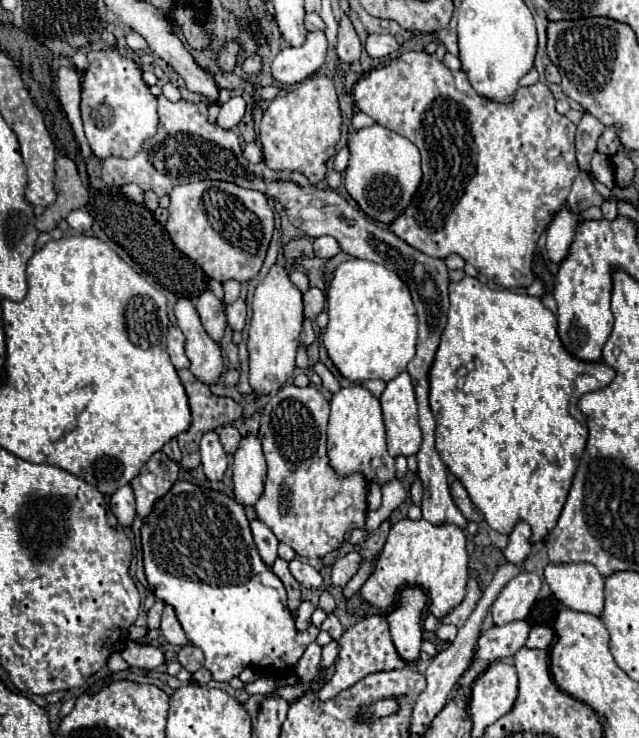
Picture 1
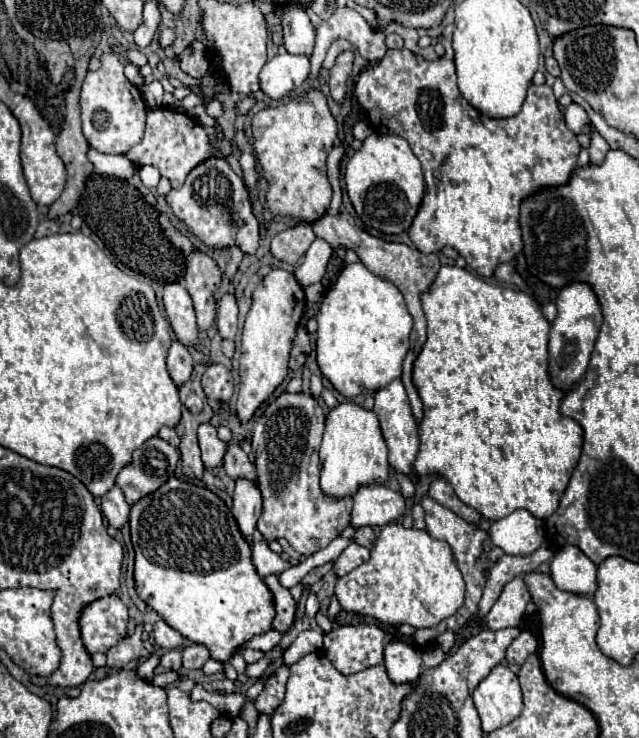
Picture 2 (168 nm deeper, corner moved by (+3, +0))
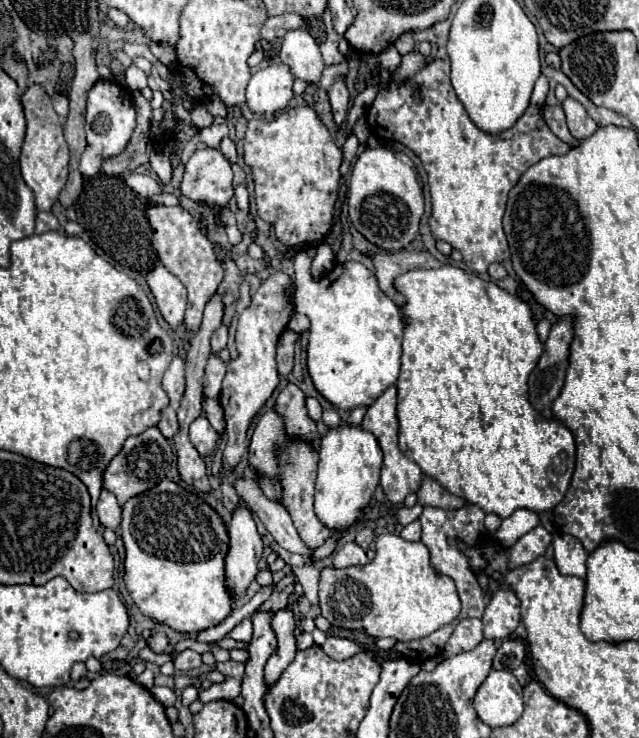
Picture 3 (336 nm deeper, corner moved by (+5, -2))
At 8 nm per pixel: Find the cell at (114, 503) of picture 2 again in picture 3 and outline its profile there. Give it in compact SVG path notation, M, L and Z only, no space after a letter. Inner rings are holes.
M102 490L100 500L96 504L96 514L98 514L102 526L118 530L120 520L122 520L122 508L118 506L118 500L116 500L116 496L112 496L112 492Z

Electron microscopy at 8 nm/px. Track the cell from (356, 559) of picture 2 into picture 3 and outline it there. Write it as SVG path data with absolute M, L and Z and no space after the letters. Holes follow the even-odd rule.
M346 542L340 546L334 554L334 566L336 568L346 568L346 566L362 566L368 564L374 558L372 550L360 548L356 542Z

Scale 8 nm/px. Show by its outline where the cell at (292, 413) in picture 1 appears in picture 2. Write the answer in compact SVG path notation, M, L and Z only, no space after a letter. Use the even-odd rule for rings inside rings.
M284 392L266 406L252 430L254 466L260 472L258 486L264 498L258 530L268 542L286 538L304 556L328 546L350 524L352 512L350 496L326 496L318 484L318 446L320 434L324 434L324 418L324 410L312 394Z

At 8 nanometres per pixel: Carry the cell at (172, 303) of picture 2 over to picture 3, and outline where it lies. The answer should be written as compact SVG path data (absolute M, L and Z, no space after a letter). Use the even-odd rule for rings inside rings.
M162 264L154 266L146 274L146 282L150 286L150 292L156 300L156 306L164 320L176 328L184 320L184 310L186 310L186 288L184 284L168 272Z

